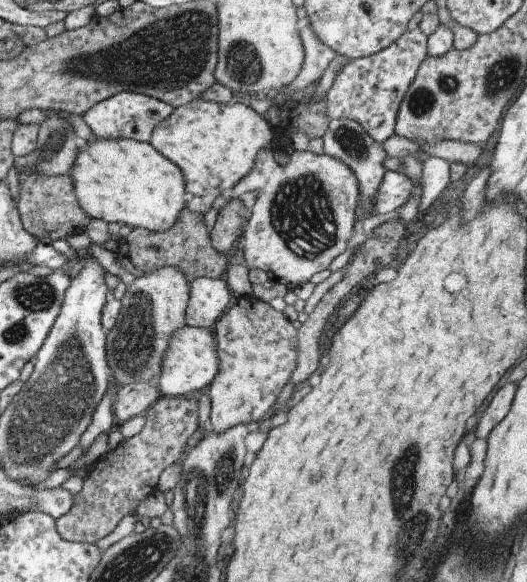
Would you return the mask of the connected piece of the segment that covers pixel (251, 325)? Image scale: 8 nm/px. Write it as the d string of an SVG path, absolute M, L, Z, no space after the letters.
M257 297L234 300L215 321L218 369L207 387L211 400L208 430L223 433L239 423L257 423L270 413L283 387L291 379L298 359L298 333L283 312Z

